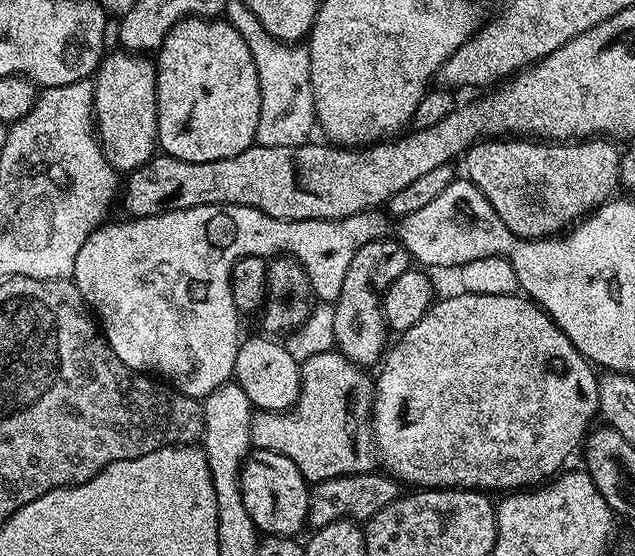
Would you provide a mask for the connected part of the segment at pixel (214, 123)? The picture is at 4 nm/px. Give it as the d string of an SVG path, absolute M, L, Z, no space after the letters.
M189 16L167 34L155 56L157 143L166 156L215 162L253 147L259 126L261 87L247 42L224 18Z

